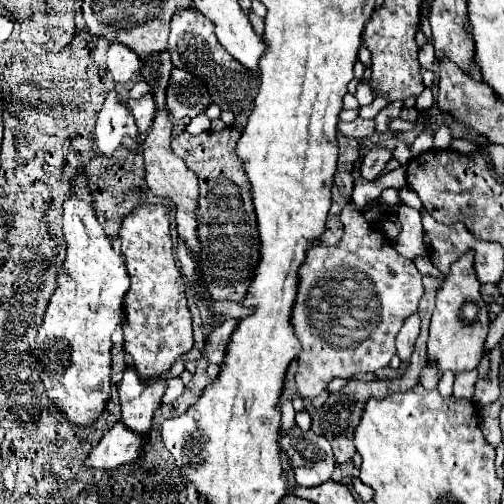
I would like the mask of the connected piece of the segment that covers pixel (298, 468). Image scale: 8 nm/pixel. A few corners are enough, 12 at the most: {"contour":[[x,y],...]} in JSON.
{"contour":[[293,425],[279,447],[301,487],[329,481],[335,459],[329,441]]}

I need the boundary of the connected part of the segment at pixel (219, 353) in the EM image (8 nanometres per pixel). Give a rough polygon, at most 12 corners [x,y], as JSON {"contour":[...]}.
{"contour":[[239,319],[223,321],[207,337],[203,353],[223,363]]}

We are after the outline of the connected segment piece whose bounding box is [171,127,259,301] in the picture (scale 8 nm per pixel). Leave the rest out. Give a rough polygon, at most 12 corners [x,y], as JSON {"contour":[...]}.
{"contour":[[241,129],[173,137],[199,175],[201,273],[243,301],[259,261]]}

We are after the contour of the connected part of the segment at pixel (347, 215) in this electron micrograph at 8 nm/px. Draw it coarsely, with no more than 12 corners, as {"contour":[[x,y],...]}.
{"contour":[[353,203],[291,327],[307,399],[387,367],[421,275]]}

